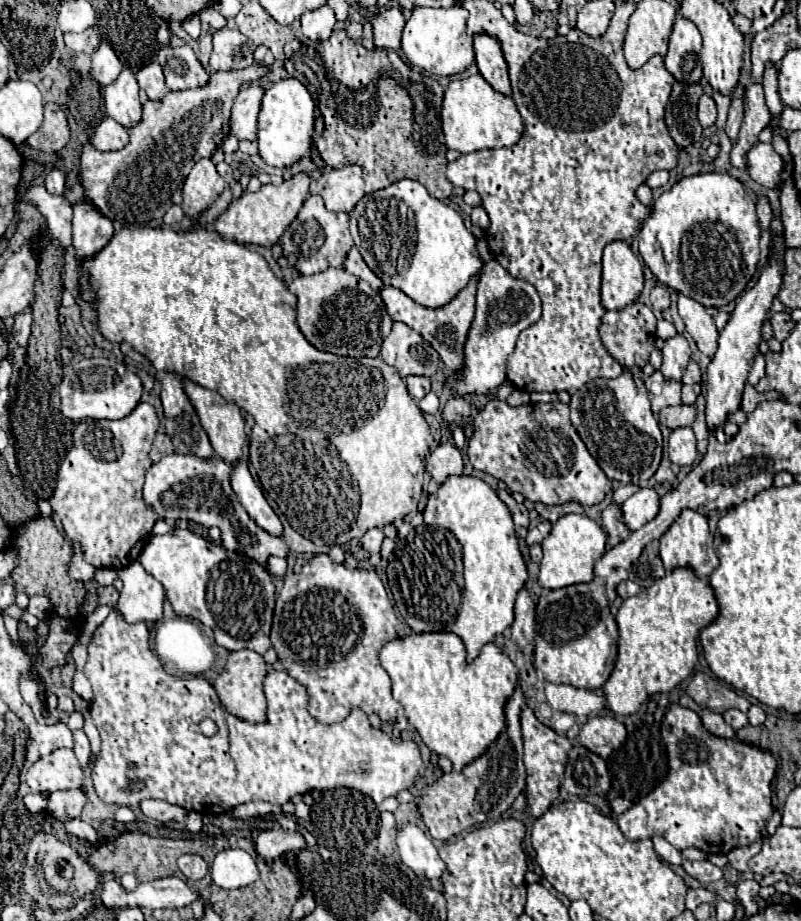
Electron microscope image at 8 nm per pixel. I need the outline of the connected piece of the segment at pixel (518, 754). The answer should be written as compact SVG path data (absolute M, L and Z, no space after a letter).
M518 687L508 699L506 707L506 731L498 737L490 749L466 765L464 773L452 771L444 777L440 777L436 783L424 785L420 791L420 799L416 801L420 819L428 827L430 835L440 841L448 841L456 835L460 835L464 829L470 829L472 825L496 821L506 813L512 805L512 801L522 793L526 785L526 769L522 763L522 735L520 735L520 711L524 703L524 693Z

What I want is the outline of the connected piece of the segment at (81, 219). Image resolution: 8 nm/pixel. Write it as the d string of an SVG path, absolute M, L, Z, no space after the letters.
M78 201L74 205L72 217L72 247L76 251L78 263L94 257L114 235L110 219L104 219L96 207L88 201Z

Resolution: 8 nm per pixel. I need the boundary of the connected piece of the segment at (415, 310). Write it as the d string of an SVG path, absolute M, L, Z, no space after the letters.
M474 275L468 285L448 303L448 305L442 305L438 309L428 309L420 303L416 303L414 299L410 299L408 295L404 295L400 289L394 289L394 287L386 287L382 289L382 299L386 303L386 309L388 313L392 315L394 321L402 321L406 323L408 327L412 327L414 331L418 331L440 355L440 359L444 361L444 365L450 369L450 371L458 371L464 363L464 355L462 355L462 349L464 349L464 339L468 335L468 327L474 319L474 299L476 299L476 285L478 285L478 277Z

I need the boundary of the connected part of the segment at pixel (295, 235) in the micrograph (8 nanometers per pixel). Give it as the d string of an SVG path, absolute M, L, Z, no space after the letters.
M310 195L292 225L280 237L284 257L302 275L314 275L330 267L344 267L344 259L354 245L352 235L348 231L348 221L348 213L332 213L324 207L320 195Z

